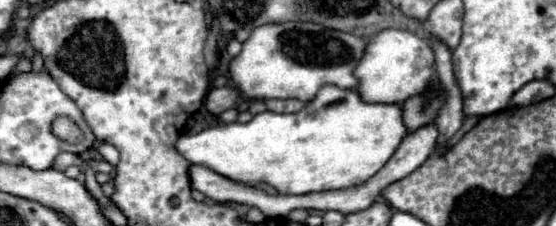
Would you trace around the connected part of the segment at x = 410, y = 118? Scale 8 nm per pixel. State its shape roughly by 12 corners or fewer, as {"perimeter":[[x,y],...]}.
{"perimeter":[[434,75],[420,95],[400,103],[408,133],[432,125],[444,105]]}

